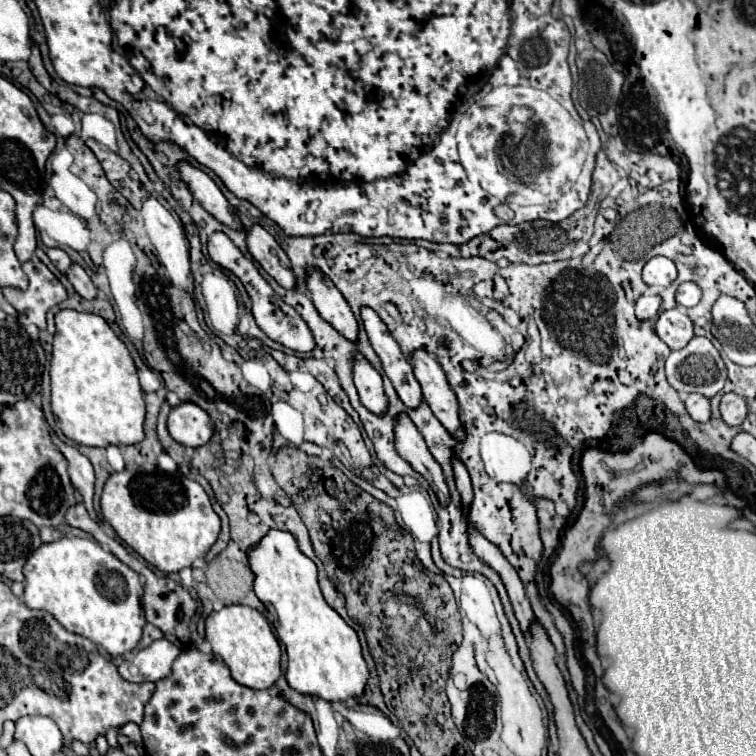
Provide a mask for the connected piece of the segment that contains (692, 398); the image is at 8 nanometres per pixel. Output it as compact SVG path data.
M690 394L686 398L684 406L686 406L686 410L688 410L688 414L690 414L692 420L696 420L696 422L708 422L708 418L710 418L710 400L708 398L704 398L700 394Z

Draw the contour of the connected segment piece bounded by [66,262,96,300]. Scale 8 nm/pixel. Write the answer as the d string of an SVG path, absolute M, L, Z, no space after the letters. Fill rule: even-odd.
M72 262L70 268L68 268L68 272L66 272L66 276L68 276L70 284L74 286L74 290L76 290L82 298L92 300L92 298L96 296L96 286L92 284L90 276L86 274L86 270L84 270L80 264L74 264L74 262Z

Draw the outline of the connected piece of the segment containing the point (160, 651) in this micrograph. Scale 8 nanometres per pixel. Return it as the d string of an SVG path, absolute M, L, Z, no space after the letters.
M166 638L152 642L148 648L134 652L132 660L124 660L118 672L128 682L156 682L166 678L172 670L172 662L178 658L180 650Z

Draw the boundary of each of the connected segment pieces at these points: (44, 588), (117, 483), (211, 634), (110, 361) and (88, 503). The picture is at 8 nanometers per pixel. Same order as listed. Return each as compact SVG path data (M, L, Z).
M60 538L50 544L42 544L24 564L24 604L28 608L44 610L52 614L68 632L90 638L94 644L102 646L112 658L122 656L136 648L142 638L142 628L146 624L140 596L142 584L138 574L120 562L112 552L104 550L98 542L90 538Z
M126 468L122 472L110 474L108 482L104 484L100 508L104 520L116 530L122 542L134 548L134 552L138 552L148 564L166 574L192 566L196 558L204 558L220 534L220 518L212 510L210 498L206 496L204 488L186 476L170 476L168 472L146 474L134 468Z
M224 606L206 618L206 640L212 652L222 656L232 678L248 688L270 688L280 678L280 646L264 616L248 606Z
M60 310L52 344L52 412L66 438L82 446L138 444L144 438L144 392L124 342L98 314Z
M50 430L50 436L52 436L52 442L56 444L56 448L64 454L64 458L68 460L68 474L70 474L70 480L74 484L74 488L82 494L84 498L84 506L88 508L88 512L92 514L92 518L96 518L100 522L100 518L96 516L94 508L92 508L92 496L94 496L94 470L92 470L92 464L86 456L82 456L76 448L68 446L66 442L62 442L56 432Z

